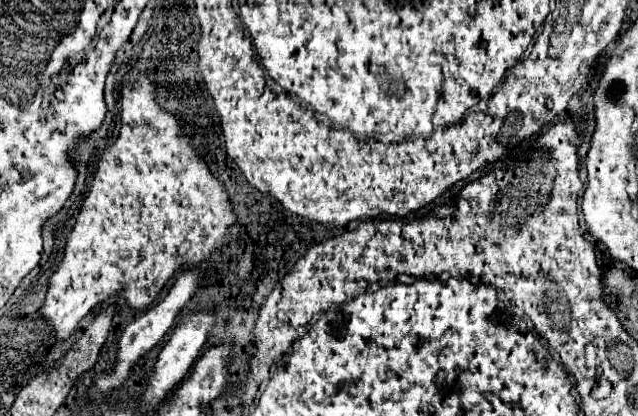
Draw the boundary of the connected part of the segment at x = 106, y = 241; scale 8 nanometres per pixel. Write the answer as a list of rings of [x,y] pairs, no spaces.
[[[141,77],[123,89],[121,121],[123,125],[115,145],[103,153],[94,171],[77,223],[67,237],[65,257],[49,281],[47,299],[41,307],[41,315],[53,323],[59,341],[69,339],[89,309],[113,295],[123,295],[133,309],[143,311],[155,301],[157,293],[173,277],[173,273],[203,265],[203,259],[207,261],[211,253],[225,249],[229,241],[229,227],[237,223],[225,187],[191,149],[177,119],[159,109],[153,85],[147,77]]]

